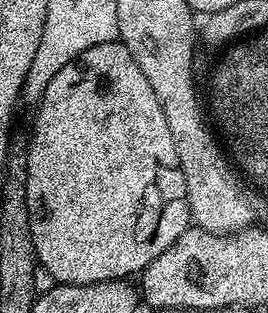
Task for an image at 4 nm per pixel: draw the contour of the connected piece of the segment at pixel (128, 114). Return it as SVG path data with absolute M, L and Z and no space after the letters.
M114 40L102 43L98 47L90 47L90 51L82 51L78 59L66 63L66 67L62 67L62 71L58 71L58 75L50 79L35 109L36 122L32 125L32 142L29 140L26 145L26 203L30 215L30 235L34 239L39 268L43 272L45 269L49 273L45 274L53 282L61 285L93 285L99 281L118 281L143 273L151 261L161 257L190 227L188 196L184 177L178 168L176 144L170 135L166 115L162 115L162 103L158 103L158 95L154 95L154 87L150 87L146 75L142 75L138 63L134 63L125 45L119 40Z

